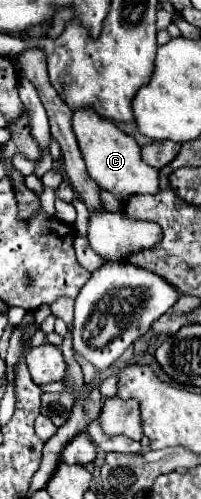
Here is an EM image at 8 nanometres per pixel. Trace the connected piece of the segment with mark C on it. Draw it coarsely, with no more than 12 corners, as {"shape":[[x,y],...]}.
{"shape":[[91,107],[73,123],[87,171],[121,203],[159,191],[139,145]]}

